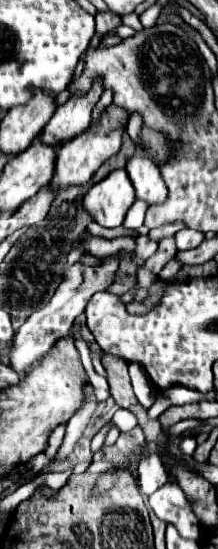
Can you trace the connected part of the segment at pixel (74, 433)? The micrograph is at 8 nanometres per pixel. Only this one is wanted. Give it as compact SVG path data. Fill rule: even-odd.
M85 380L85 384L83 384L83 394L85 394L85 404L75 412L75 416L69 420L69 424L67 424L67 434L65 434L65 438L63 438L63 444L61 444L61 448L59 448L59 452L57 452L57 460L67 460L71 454L73 454L73 448L75 448L75 444L79 442L79 438L85 434L85 430L89 428L89 424L91 424L91 420L93 420L93 414L95 414L95 410L97 410L97 398L95 398L95 394L93 394L93 386L91 386L91 382L89 380Z

